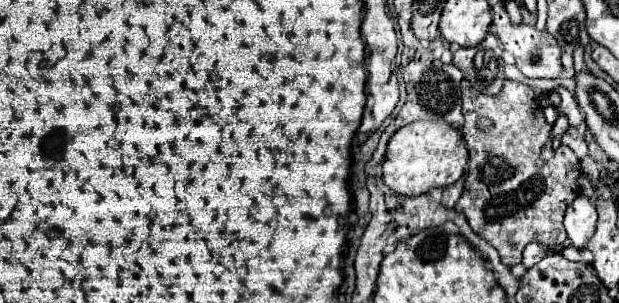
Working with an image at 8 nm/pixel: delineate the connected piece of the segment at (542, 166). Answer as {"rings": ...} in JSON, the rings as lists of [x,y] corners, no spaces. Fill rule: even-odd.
{"rings":[[[505,80],[503,90],[497,96],[483,96],[473,90],[469,90],[469,82],[461,82],[461,92],[463,92],[463,116],[465,116],[465,126],[463,126],[463,138],[467,142],[469,150],[469,164],[467,164],[467,180],[465,180],[465,190],[459,202],[455,204],[455,212],[463,214],[479,236],[483,236],[501,256],[501,262],[505,266],[513,266],[521,262],[521,252],[527,244],[537,242],[537,244],[563,244],[565,230],[563,230],[563,216],[567,206],[573,204],[573,200],[581,194],[581,188],[577,184],[579,178],[579,160],[573,154],[569,146],[557,148],[555,156],[547,162],[539,158],[539,150],[549,140],[549,130],[551,126],[543,118],[539,110],[539,100],[537,94],[533,92],[531,86],[515,82],[515,80]],[[473,116],[487,116],[493,120],[495,128],[491,132],[481,132],[477,126],[473,126]]]}

